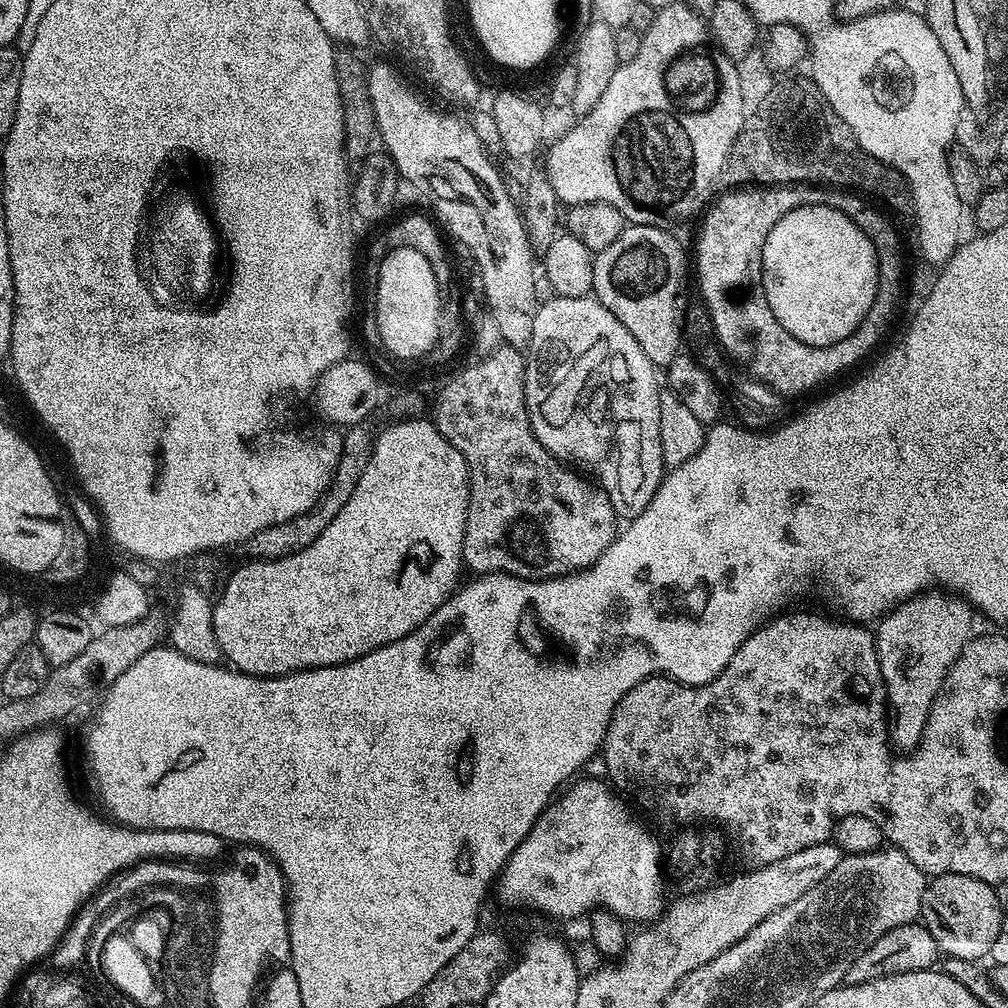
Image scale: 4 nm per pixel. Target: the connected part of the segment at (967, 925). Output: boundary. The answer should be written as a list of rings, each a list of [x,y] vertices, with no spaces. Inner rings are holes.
[[[946,874],[945,876],[931,877],[927,881],[919,919],[924,927],[930,930],[930,934],[935,938],[937,946],[940,947],[940,951],[945,957],[980,962],[983,961],[983,956],[985,959],[991,953],[994,946],[994,937],[998,935],[1001,915],[996,890],[993,885],[962,874]]]

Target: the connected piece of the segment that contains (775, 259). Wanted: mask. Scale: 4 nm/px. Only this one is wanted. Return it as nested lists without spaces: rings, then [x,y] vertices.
[[[826,205],[791,208],[778,222],[778,226],[774,226],[774,230],[770,230],[770,234],[766,238],[763,282],[766,302],[770,302],[770,310],[774,310],[774,318],[778,318],[778,322],[782,322],[782,326],[786,326],[786,330],[790,334],[794,334],[794,338],[798,338],[798,342],[806,342],[810,346],[830,346],[834,342],[842,342],[842,338],[849,336],[860,325],[862,318],[866,318],[866,314],[874,302],[876,287],[878,286],[876,251],[870,242],[870,238],[866,238],[866,234],[862,234],[860,227],[846,214]]]

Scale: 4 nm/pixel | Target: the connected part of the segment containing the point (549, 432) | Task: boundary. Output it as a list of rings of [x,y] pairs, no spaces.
[[[591,295],[579,296],[578,298],[566,298],[565,296],[556,296],[539,305],[536,309],[534,318],[534,330],[530,334],[530,342],[526,346],[526,359],[524,362],[524,405],[528,411],[528,420],[532,423],[534,434],[538,442],[551,456],[556,457],[561,462],[572,462],[568,460],[577,460],[580,464],[588,464],[588,468],[593,472],[595,483],[604,489],[604,493],[610,498],[610,506],[614,506],[617,517],[621,521],[630,522],[650,506],[654,494],[658,490],[661,480],[666,475],[666,465],[663,460],[662,438],[659,437],[659,394],[662,391],[662,384],[656,381],[657,365],[642,354],[642,346],[634,342],[634,334],[606,310],[600,301]]]

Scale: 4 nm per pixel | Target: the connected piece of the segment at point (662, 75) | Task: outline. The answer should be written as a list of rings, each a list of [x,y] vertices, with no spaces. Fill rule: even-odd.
[[[670,2],[659,9],[654,26],[642,35],[638,58],[617,67],[594,110],[579,117],[577,124],[549,150],[546,175],[561,205],[606,202],[618,209],[625,221],[665,230],[691,221],[692,215],[705,207],[704,199],[712,183],[719,181],[726,162],[728,82],[738,79],[737,61],[714,46],[701,13],[684,2]]]

